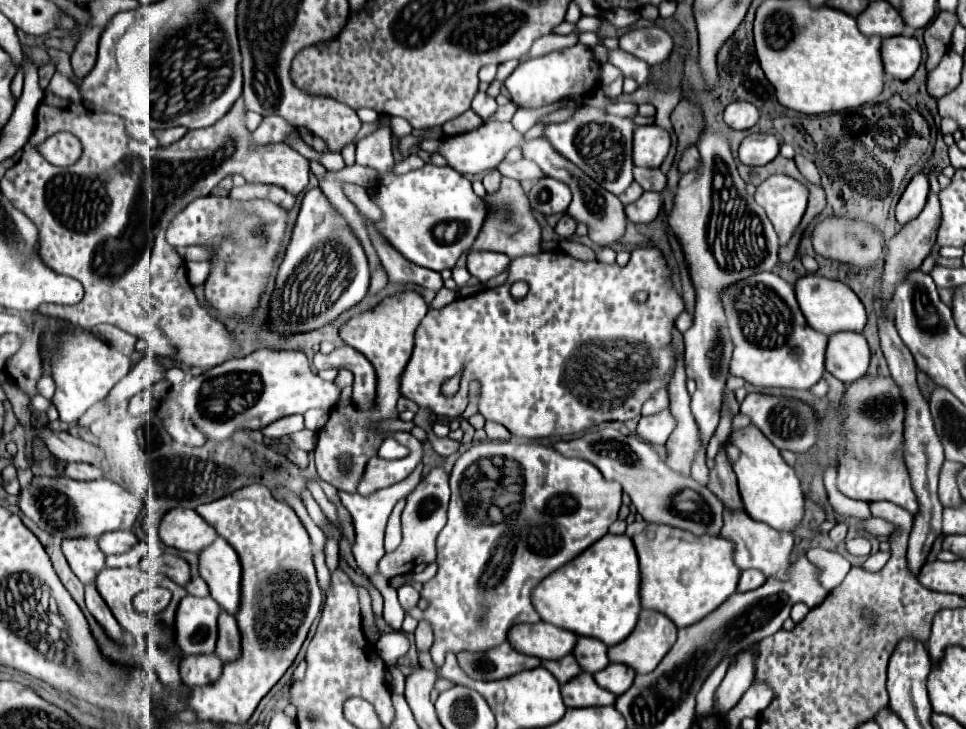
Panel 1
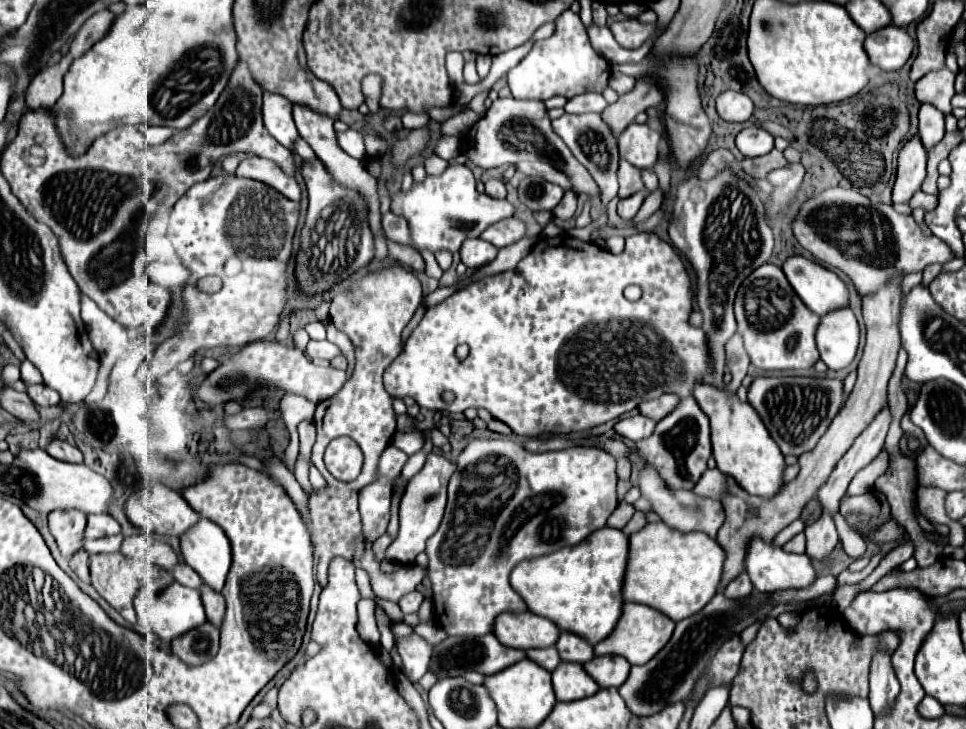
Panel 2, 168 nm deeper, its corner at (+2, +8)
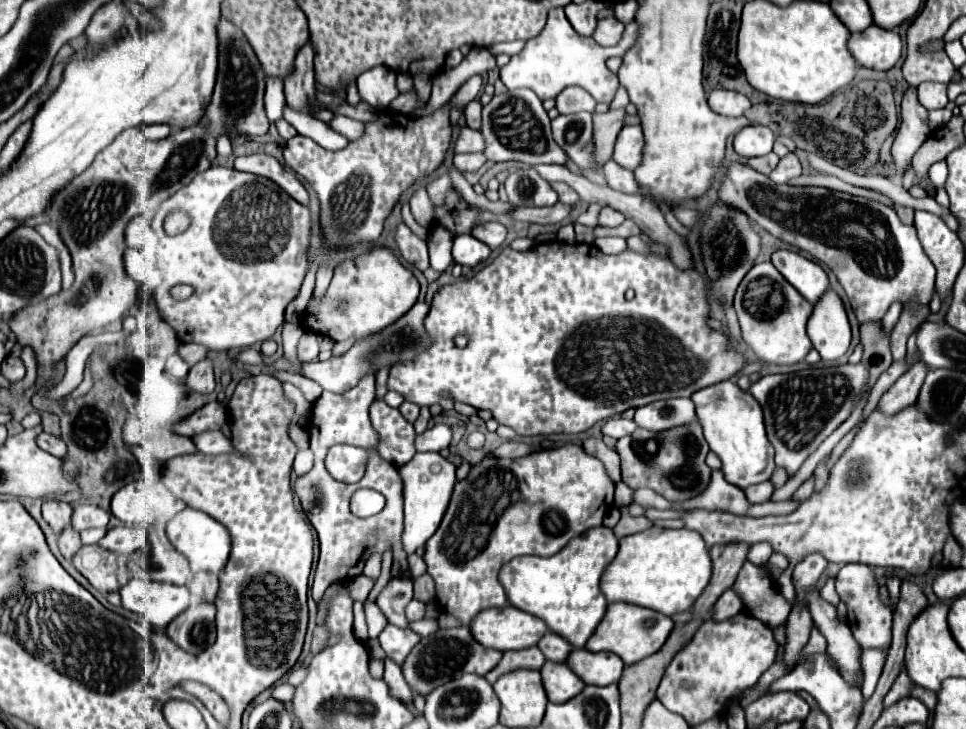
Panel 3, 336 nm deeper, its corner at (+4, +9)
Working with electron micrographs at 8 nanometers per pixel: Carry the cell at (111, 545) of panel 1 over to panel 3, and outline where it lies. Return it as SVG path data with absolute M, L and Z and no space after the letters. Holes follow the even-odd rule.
M76 503L74 513L72 513L72 527L76 531L90 529L90 527L106 527L110 521L108 511L104 511L98 505L88 505L88 503Z

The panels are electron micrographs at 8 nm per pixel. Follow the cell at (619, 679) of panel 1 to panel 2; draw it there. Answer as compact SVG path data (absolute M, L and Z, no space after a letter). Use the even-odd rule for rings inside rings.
M596 656L594 660L586 662L584 668L598 682L600 688L618 688L628 678L630 662L626 662L622 656Z

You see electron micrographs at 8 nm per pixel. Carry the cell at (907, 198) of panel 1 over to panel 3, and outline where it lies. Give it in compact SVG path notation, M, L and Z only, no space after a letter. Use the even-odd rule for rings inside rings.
M914 87L906 89L900 109L902 109L900 111L900 129L898 129L894 145L892 145L892 157L896 163L898 175L904 173L904 169L910 165L918 147L930 135L928 111L918 103Z

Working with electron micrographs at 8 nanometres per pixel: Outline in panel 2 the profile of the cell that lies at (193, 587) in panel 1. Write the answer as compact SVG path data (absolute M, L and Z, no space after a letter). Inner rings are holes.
M180 560L180 564L172 570L172 576L174 576L176 582L180 582L182 586L188 586L188 588L200 588L200 586L202 586L202 578L200 578L184 560Z

